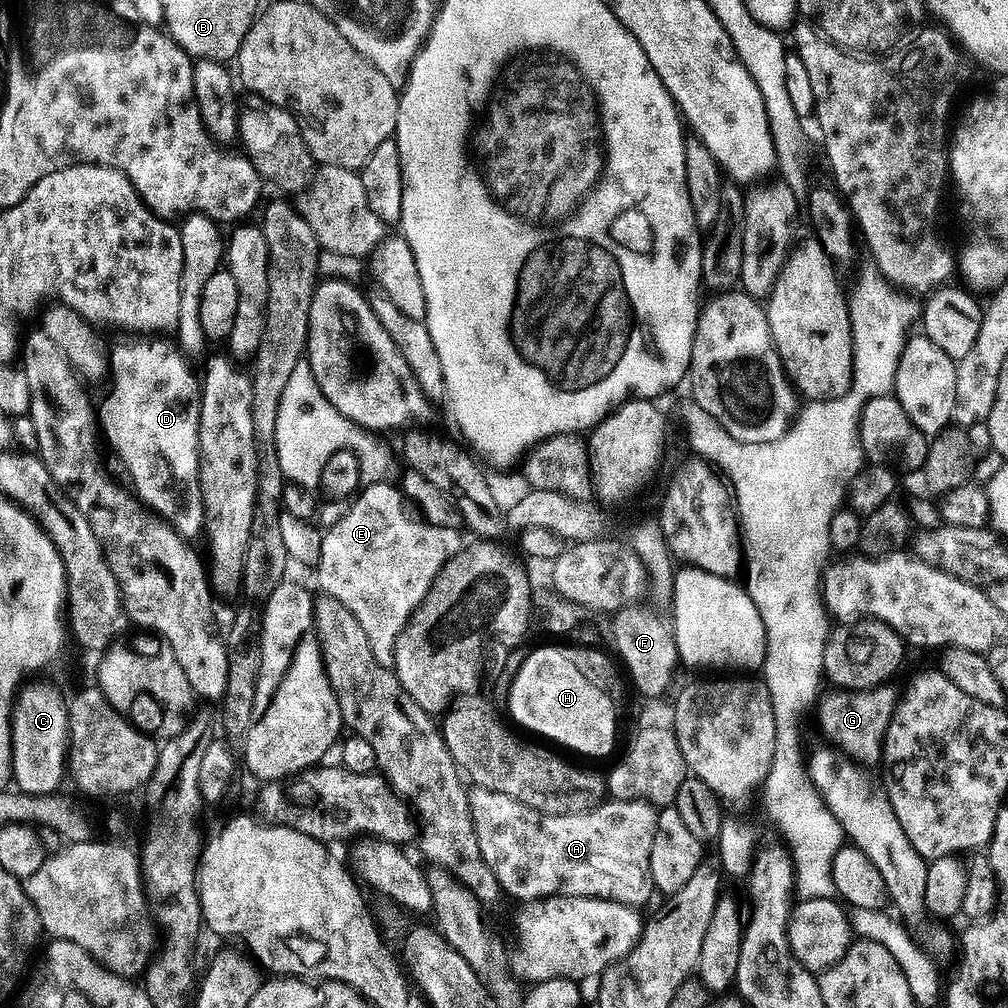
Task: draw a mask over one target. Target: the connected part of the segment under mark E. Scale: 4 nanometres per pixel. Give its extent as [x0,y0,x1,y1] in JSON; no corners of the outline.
[314,482,462,668]

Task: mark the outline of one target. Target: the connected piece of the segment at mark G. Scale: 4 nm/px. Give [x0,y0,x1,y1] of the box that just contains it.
[819,686,898,765]

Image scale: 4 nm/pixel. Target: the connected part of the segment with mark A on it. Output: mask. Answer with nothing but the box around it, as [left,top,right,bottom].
[468,786,657,906]

